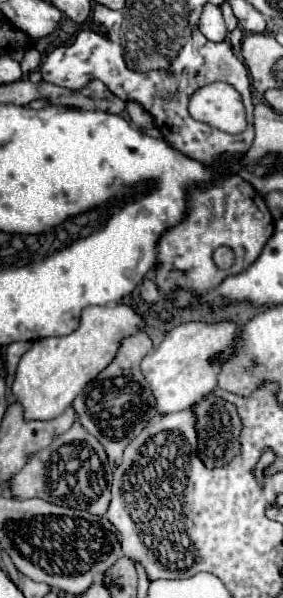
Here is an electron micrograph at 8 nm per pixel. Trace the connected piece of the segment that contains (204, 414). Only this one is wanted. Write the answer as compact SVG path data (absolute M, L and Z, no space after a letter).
M213 395L193 405L197 413L199 457L207 467L223 467L239 453L241 421L235 405Z

